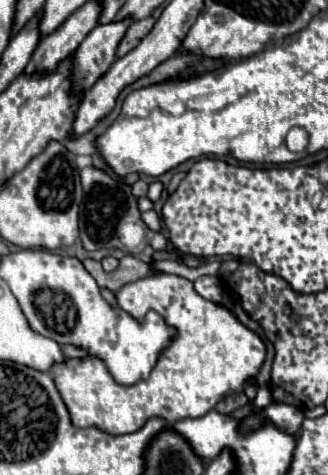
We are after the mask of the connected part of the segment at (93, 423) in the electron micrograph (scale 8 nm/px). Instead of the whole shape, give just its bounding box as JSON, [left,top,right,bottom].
[51,275,267,435]

